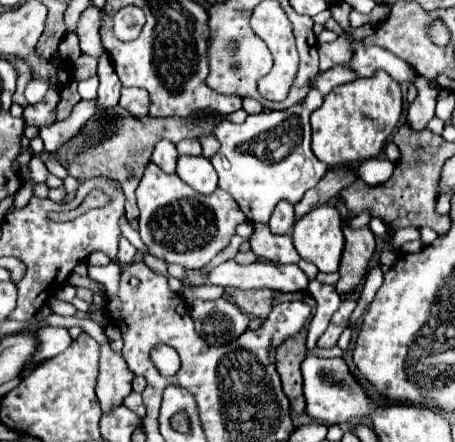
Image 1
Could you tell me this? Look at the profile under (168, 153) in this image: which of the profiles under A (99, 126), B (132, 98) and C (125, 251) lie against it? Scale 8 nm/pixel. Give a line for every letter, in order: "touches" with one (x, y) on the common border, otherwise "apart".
A: touches (161, 140)
B: apart
C: apart

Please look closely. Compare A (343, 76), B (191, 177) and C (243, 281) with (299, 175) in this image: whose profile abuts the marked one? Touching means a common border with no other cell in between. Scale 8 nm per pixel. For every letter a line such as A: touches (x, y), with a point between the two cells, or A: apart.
A: touches (319, 91)
B: touches (215, 171)
C: apart

